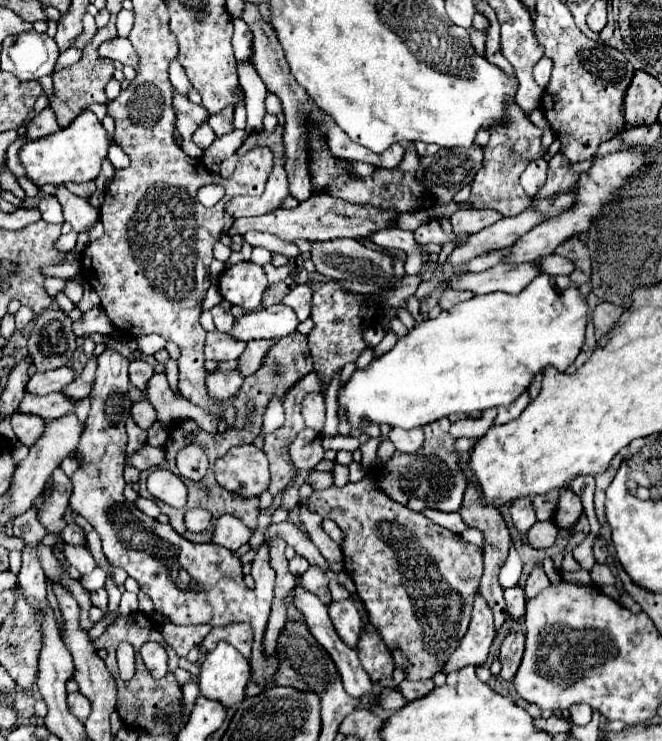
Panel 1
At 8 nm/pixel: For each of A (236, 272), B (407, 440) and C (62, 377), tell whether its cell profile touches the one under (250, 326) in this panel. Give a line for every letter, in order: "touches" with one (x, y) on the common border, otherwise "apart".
A: touches (252, 308)
B: apart
C: apart

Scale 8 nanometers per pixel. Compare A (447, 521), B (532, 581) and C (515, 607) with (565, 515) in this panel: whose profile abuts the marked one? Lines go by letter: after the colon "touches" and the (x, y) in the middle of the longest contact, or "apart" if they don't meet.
A: apart
B: apart
C: apart

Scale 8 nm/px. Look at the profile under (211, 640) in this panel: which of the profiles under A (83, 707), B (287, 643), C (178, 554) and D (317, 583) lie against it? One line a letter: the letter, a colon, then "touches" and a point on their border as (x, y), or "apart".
A: apart
B: apart
C: touches (245, 623)
D: apart

